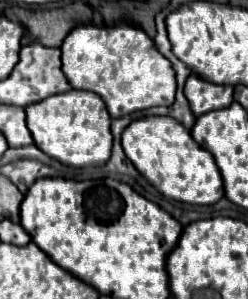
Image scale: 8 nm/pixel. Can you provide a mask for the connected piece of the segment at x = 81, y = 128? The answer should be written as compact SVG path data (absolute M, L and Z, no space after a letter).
M70 90L48 96L42 102L26 106L24 110L34 144L48 156L76 168L102 166L108 162L112 150L110 114L98 94L88 90Z

